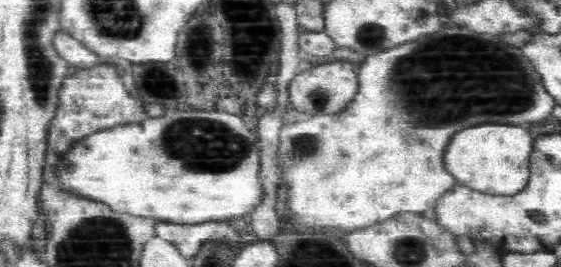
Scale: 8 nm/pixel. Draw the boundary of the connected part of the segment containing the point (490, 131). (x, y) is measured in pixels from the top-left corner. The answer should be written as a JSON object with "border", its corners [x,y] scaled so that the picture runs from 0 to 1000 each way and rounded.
{"border":[[[911,468],[848,472],[811,502],[793,573],[793,618],[816,685],[852,719],[914,734],[943,693],[947,581],[957,506],[938,476]]]}

